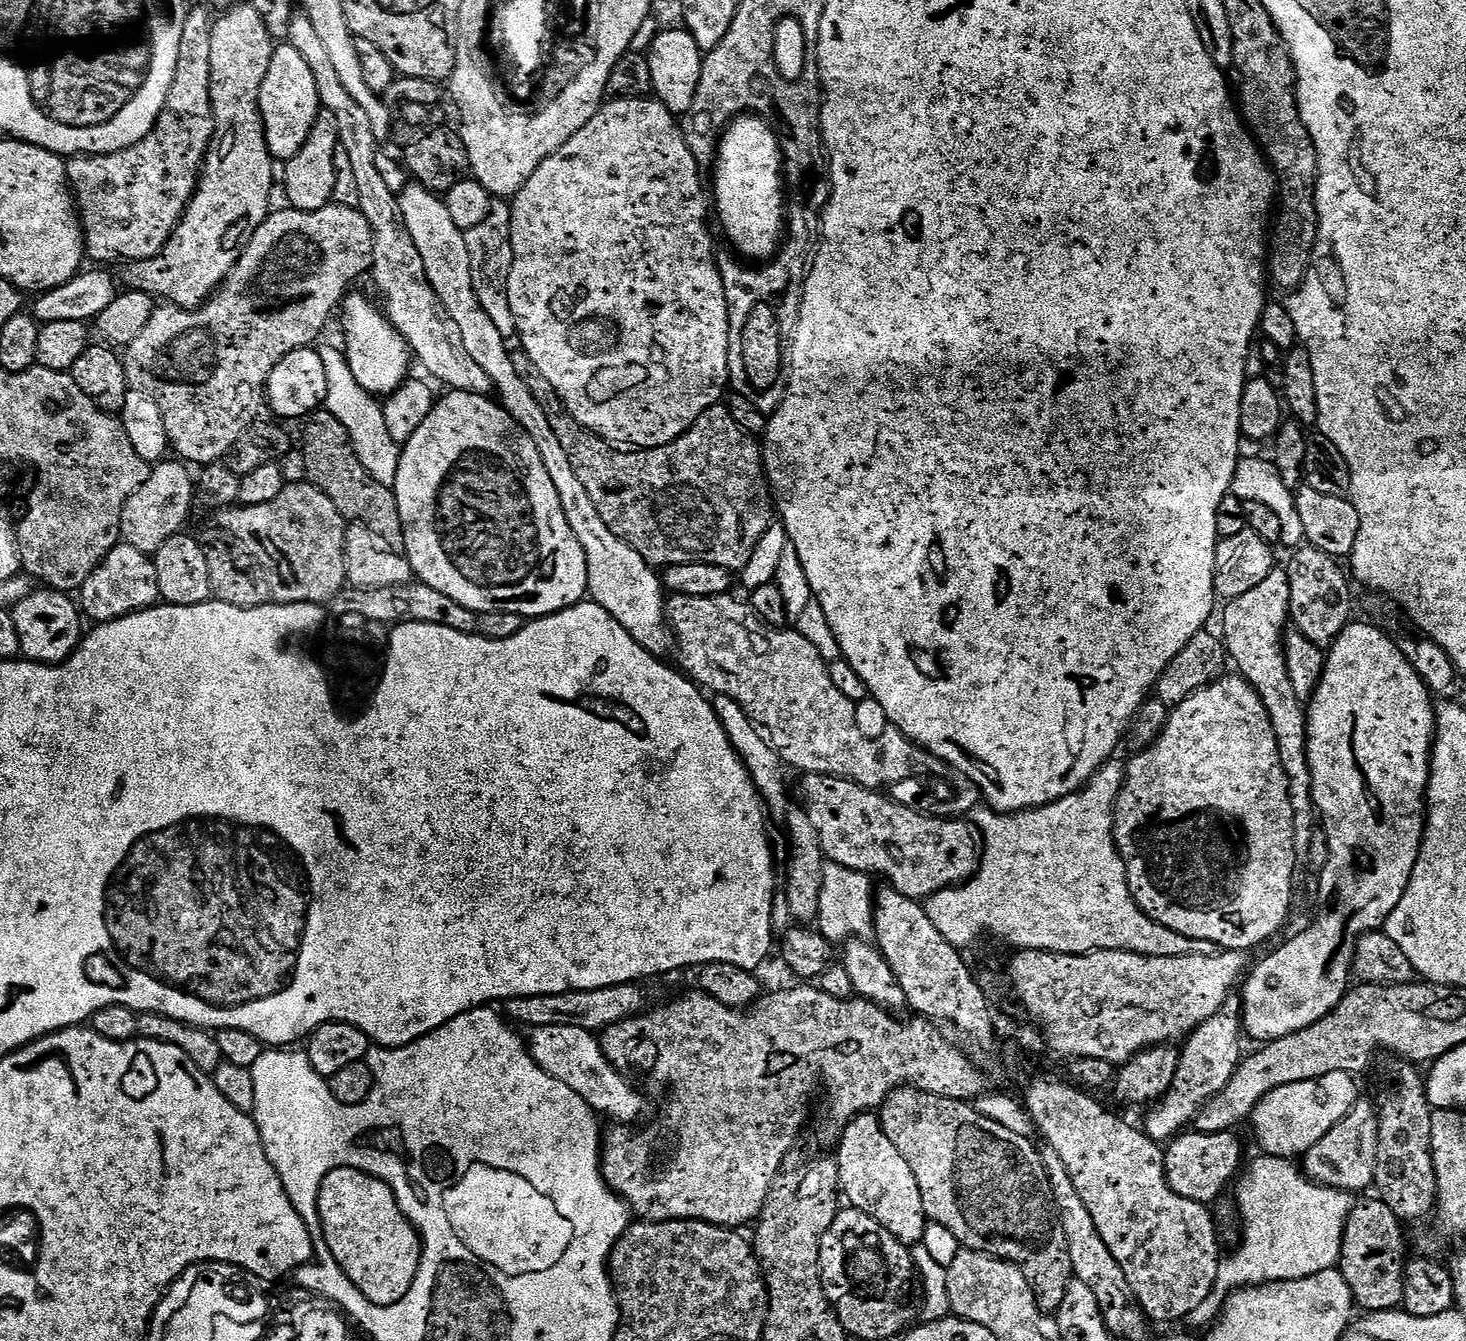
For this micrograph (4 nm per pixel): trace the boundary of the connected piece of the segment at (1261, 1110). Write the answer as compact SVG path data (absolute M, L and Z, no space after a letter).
M1330 1071L1311 1080L1285 1081L1267 1089L1250 1113L1252 1132L1257 1142L1266 1150L1282 1152L1306 1136L1311 1137L1321 1131L1326 1125L1335 1124L1344 1116L1347 1104L1357 1097L1353 1080L1349 1072Z

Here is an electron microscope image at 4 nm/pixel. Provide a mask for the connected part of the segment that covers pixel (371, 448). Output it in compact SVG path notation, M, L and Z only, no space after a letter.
M344 380L344 384L332 384L332 407L328 411L344 427L347 439L368 475L375 481L388 482L396 475L398 444L392 441L392 436L388 433L388 426L384 422L384 416L388 420L402 419L404 412L408 412L412 408L412 392L408 386L401 387L389 399L392 401L389 402L384 414L372 400L375 399L369 393L363 392L357 384L348 384L348 380Z

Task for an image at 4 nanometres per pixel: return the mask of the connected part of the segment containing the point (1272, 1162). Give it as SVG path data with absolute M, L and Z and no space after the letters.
M1256 1156L1249 1162L1236 1188L1236 1204L1240 1207L1240 1220L1244 1223L1244 1241L1225 1264L1223 1261L1219 1265L1222 1283L1248 1286L1255 1282L1287 1280L1327 1261L1324 1259L1337 1251L1346 1219L1345 1205L1340 1205L1341 1193L1327 1184L1317 1184L1297 1165L1296 1168L1280 1156Z

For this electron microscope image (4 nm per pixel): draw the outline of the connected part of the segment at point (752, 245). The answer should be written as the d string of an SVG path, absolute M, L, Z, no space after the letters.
M740 114L723 129L714 151L716 164L716 212L728 240L752 260L772 258L776 228L780 228L780 192L776 192L776 144L772 144L773 125L756 114Z

